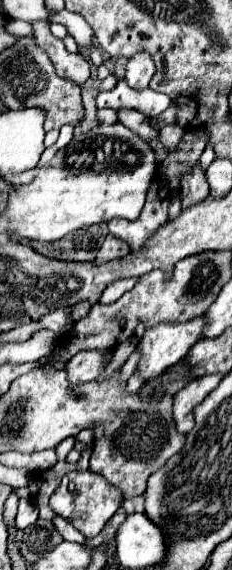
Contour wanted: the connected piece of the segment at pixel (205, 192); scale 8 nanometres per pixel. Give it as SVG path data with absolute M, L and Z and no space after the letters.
M199 165L181 179L181 209L189 209L197 203L201 203L205 197L209 197L209 185L205 181L203 171Z

